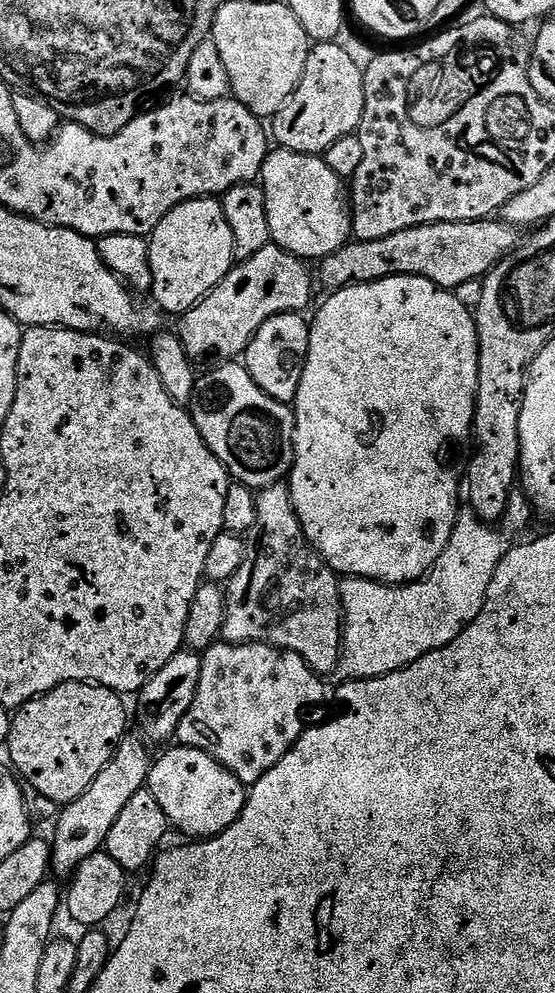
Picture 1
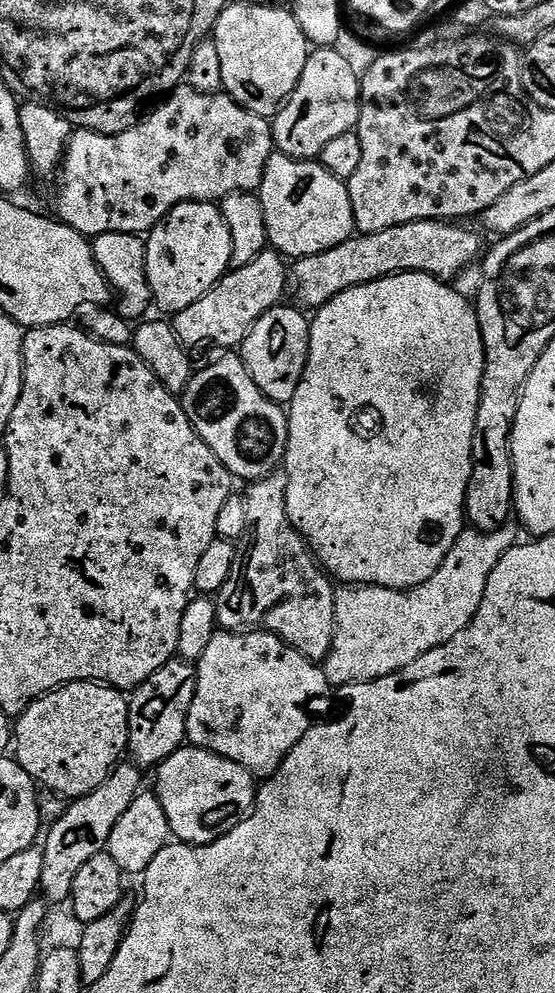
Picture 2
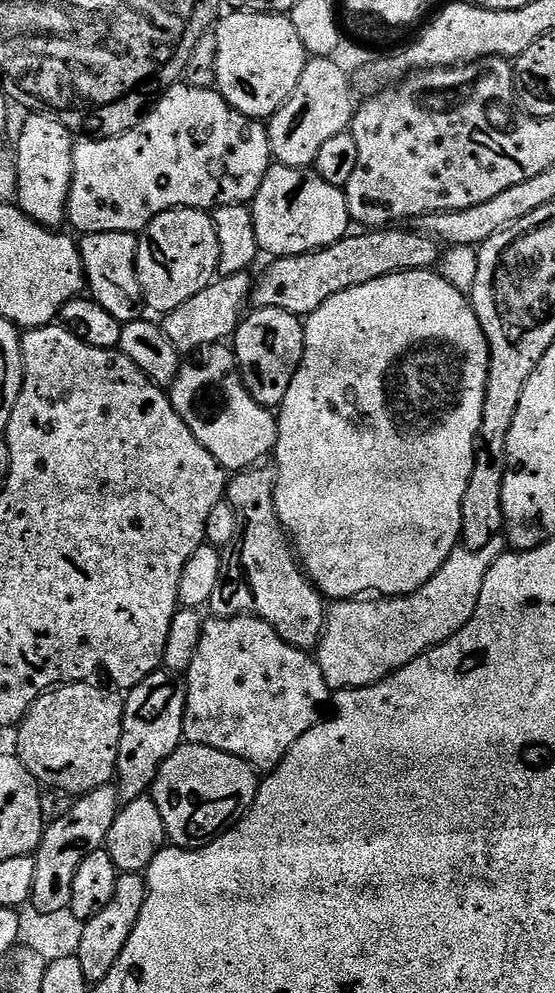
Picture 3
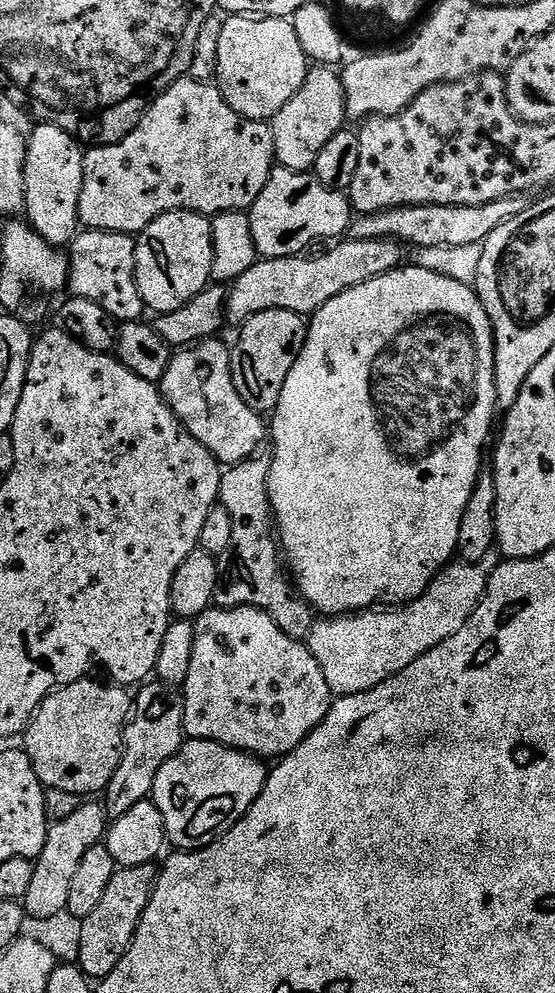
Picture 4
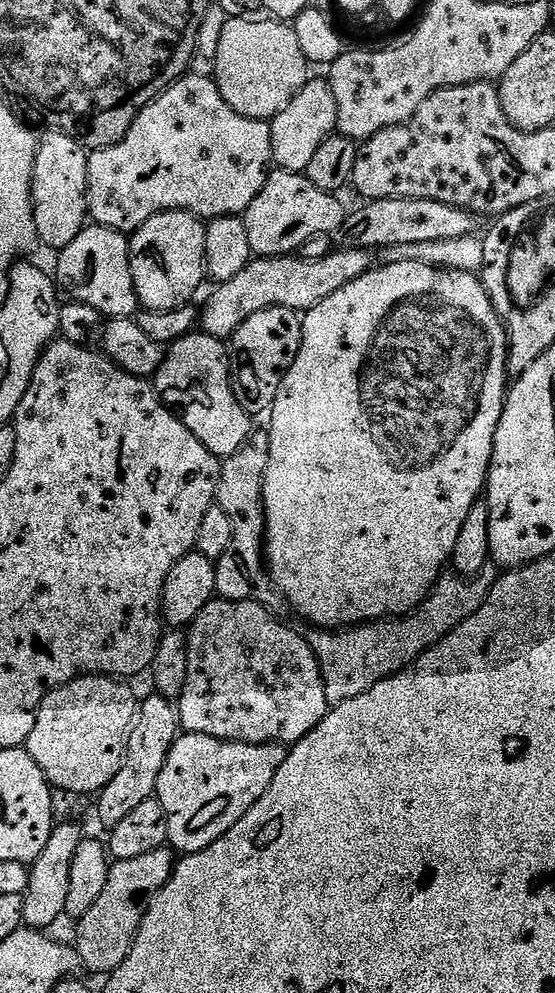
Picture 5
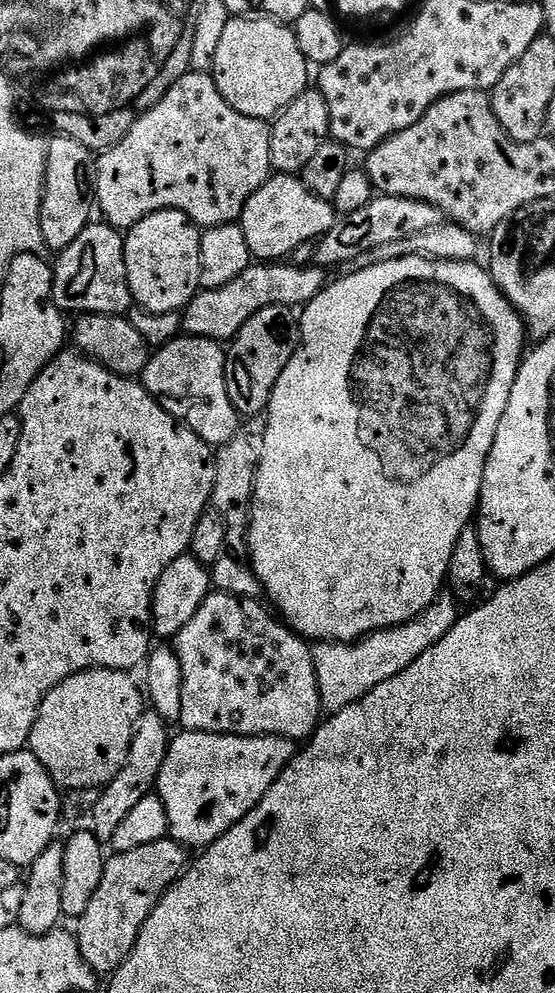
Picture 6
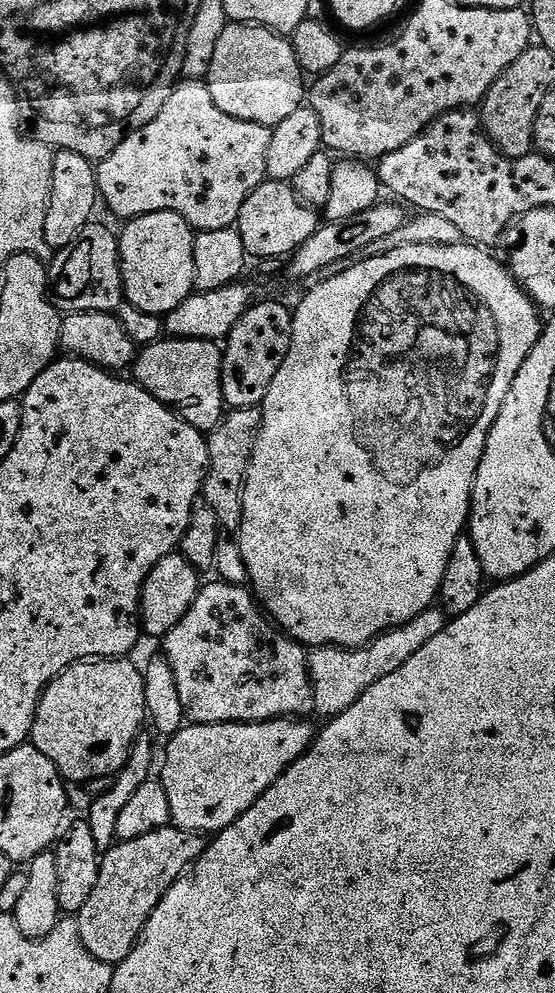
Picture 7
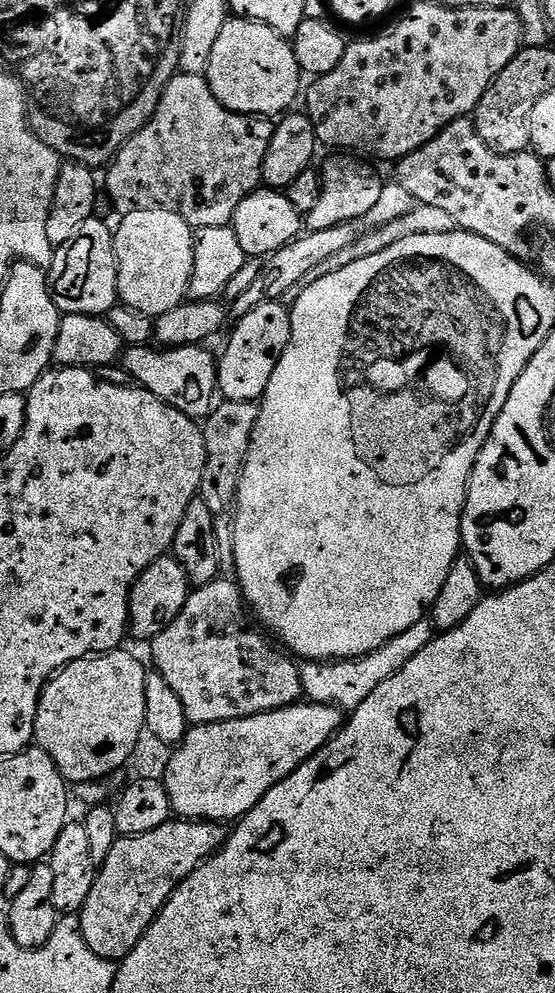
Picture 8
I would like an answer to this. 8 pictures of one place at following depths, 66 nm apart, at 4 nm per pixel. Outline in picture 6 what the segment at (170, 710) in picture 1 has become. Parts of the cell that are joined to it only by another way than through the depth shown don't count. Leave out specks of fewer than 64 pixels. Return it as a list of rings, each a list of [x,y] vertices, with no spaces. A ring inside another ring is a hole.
[[[151,710],[145,711],[140,721],[136,723],[134,738],[130,742],[130,750],[126,758],[126,766],[122,766],[122,770],[118,770],[116,777],[100,789],[98,806],[94,806],[90,817],[91,831],[96,833],[101,842],[112,841],[114,830],[118,830],[118,825],[122,822],[122,818],[126,818],[126,814],[130,814],[130,809],[137,802],[142,802],[142,798],[153,795],[156,780],[162,770],[162,762],[168,753],[170,743],[168,728],[166,721]]]

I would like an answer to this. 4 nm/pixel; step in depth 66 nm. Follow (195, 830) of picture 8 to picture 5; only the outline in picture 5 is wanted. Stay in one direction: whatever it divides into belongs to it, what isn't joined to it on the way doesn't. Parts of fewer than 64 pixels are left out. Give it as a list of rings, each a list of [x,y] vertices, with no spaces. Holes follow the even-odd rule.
[[[171,847],[150,850],[150,854],[141,854],[139,858],[117,860],[109,867],[106,887],[102,895],[84,916],[79,917],[74,947],[80,956],[80,963],[92,972],[111,974],[126,962],[126,954],[136,941],[142,918],[146,914],[149,902],[166,886],[172,877],[177,857]]]

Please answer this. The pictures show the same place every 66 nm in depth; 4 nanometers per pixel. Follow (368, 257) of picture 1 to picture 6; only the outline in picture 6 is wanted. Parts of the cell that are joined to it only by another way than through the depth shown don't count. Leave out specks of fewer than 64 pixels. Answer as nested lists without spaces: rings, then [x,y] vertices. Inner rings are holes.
[[[253,262],[248,265],[238,278],[226,282],[226,286],[221,288],[206,288],[197,292],[196,297],[188,303],[188,307],[182,312],[182,328],[189,336],[201,336],[207,340],[218,340],[230,342],[258,314],[258,310],[266,310],[270,306],[282,306],[283,308],[295,309],[297,306],[309,304],[317,294],[326,287],[324,280],[325,269],[320,266],[312,268],[295,268],[292,262]]]

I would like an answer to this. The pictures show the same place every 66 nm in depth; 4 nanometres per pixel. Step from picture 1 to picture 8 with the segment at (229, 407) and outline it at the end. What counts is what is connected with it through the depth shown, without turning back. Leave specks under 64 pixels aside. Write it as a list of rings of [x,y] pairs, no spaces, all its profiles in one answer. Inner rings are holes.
[[[187,344],[165,351],[165,356],[156,356],[155,347],[132,346],[123,353],[122,365],[139,387],[157,396],[169,408],[200,422],[213,415],[212,403],[218,400],[218,360],[206,349],[198,344]]]

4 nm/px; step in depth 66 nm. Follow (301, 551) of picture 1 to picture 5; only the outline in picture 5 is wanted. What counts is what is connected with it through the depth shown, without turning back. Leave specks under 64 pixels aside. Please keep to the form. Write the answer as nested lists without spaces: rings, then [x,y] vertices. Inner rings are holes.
[[[253,431],[246,443],[221,463],[220,477],[216,479],[215,507],[226,510],[230,518],[230,560],[236,563],[236,572],[227,576],[224,570],[216,573],[216,590],[226,600],[256,600],[272,606],[278,600],[276,585],[268,575],[264,555],[264,475],[268,465],[268,433]]]

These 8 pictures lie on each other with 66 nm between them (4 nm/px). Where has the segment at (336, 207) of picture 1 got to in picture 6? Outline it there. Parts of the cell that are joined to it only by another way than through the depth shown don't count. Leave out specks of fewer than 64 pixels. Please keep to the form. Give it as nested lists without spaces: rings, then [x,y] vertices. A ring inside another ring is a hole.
[[[273,174],[246,202],[239,218],[246,246],[260,262],[280,262],[303,244],[319,241],[336,224],[338,212],[329,201],[310,192],[299,175]]]

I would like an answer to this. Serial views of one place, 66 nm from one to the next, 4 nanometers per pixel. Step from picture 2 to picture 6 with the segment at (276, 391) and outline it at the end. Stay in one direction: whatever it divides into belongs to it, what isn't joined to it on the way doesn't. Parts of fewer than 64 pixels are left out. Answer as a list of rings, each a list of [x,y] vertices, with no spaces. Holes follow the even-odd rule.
[[[270,306],[266,310],[258,310],[242,330],[230,341],[226,348],[226,390],[230,394],[230,402],[234,402],[236,411],[244,418],[256,418],[267,409],[270,398],[274,394],[274,386],[286,370],[290,358],[296,353],[296,345],[300,342],[300,330],[293,309],[282,306]]]

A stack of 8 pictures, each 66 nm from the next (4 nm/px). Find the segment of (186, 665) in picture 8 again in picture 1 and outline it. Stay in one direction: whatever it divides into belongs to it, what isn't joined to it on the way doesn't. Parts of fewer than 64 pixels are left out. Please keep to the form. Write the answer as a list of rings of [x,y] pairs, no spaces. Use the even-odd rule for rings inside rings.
[[[217,642],[205,648],[202,653],[202,674],[198,678],[198,690],[194,702],[190,706],[190,710],[186,710],[186,714],[182,718],[182,722],[178,726],[175,739],[179,741],[183,747],[197,748],[206,754],[210,754],[222,766],[226,766],[226,770],[230,770],[241,780],[245,786],[251,786],[258,783],[263,776],[268,773],[274,766],[278,766],[278,762],[282,762],[282,758],[290,751],[298,742],[298,738],[304,733],[306,721],[304,721],[304,711],[312,708],[315,704],[320,704],[324,700],[324,684],[321,677],[316,673],[310,665],[300,657],[295,650],[281,650],[274,644],[229,644],[227,642]]]

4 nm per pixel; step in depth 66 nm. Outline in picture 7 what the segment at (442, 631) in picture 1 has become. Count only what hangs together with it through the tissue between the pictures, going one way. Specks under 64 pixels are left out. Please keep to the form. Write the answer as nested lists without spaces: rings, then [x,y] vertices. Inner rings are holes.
[[[433,606],[428,608],[418,618],[414,618],[401,628],[392,628],[383,632],[377,640],[365,644],[363,648],[313,648],[308,652],[308,673],[312,683],[312,706],[315,715],[331,718],[350,710],[374,682],[382,682],[386,674],[394,674],[394,670],[402,670],[430,638],[438,638],[446,623],[446,613],[443,608]]]

